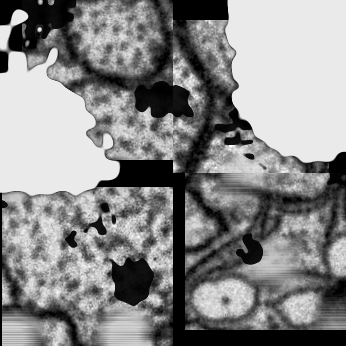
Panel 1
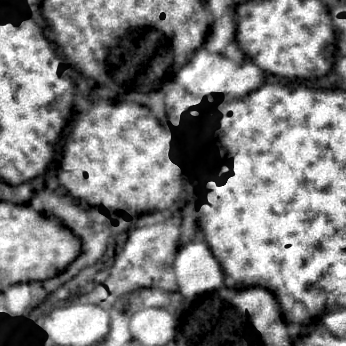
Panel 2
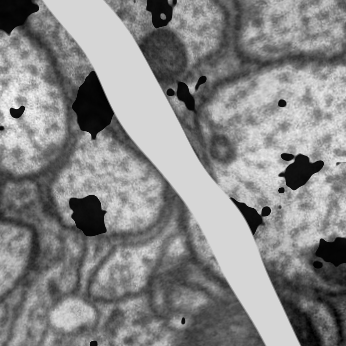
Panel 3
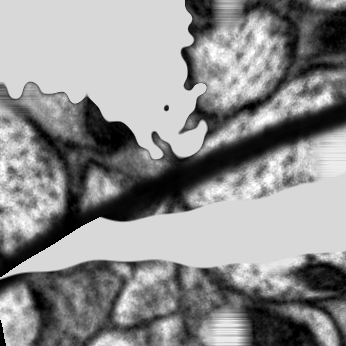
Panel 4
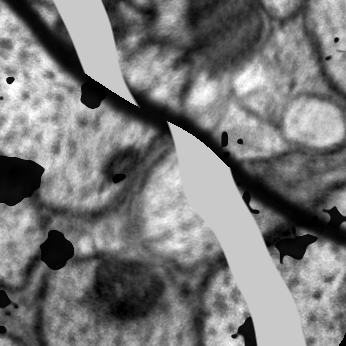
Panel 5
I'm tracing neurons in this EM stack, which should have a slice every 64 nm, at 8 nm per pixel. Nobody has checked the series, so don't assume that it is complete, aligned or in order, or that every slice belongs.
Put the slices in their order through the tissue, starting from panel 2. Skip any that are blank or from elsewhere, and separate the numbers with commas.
2, 1, 5, 4, 3

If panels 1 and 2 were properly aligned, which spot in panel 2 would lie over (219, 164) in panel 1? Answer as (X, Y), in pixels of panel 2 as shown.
(88, 151)

